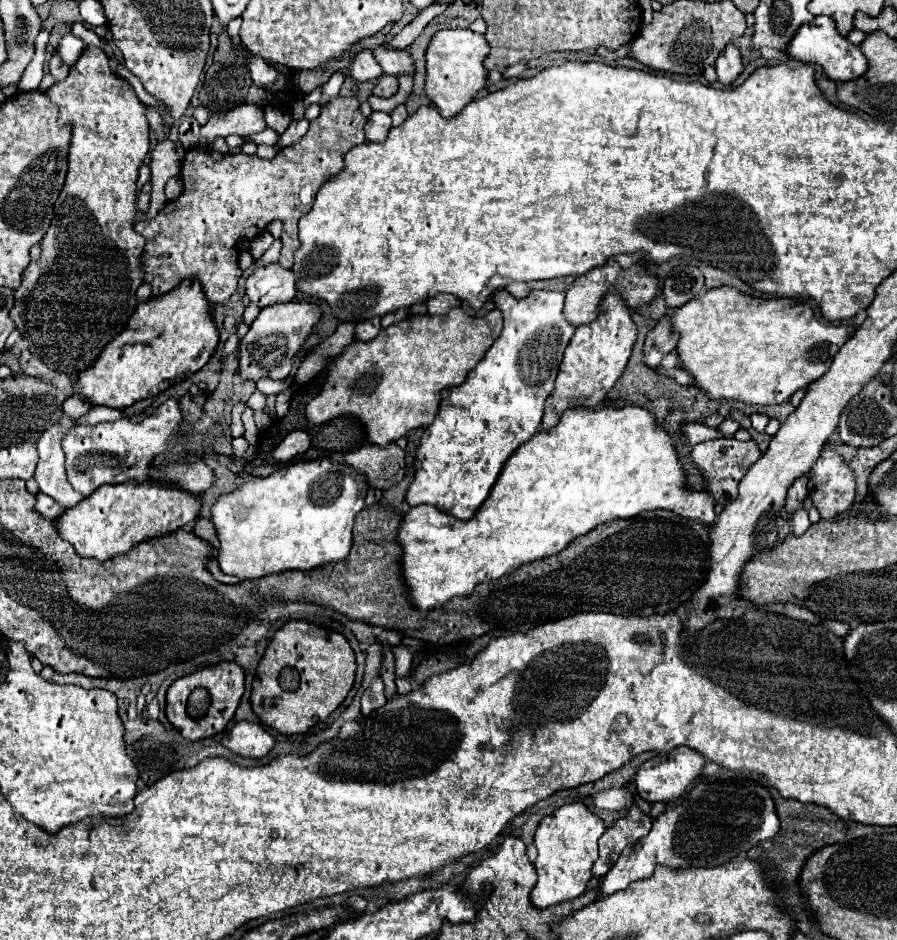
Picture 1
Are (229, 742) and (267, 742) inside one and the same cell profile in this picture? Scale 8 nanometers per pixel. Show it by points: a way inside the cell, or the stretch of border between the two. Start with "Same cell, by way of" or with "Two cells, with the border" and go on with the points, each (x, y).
Same cell, by way of (233, 743)

